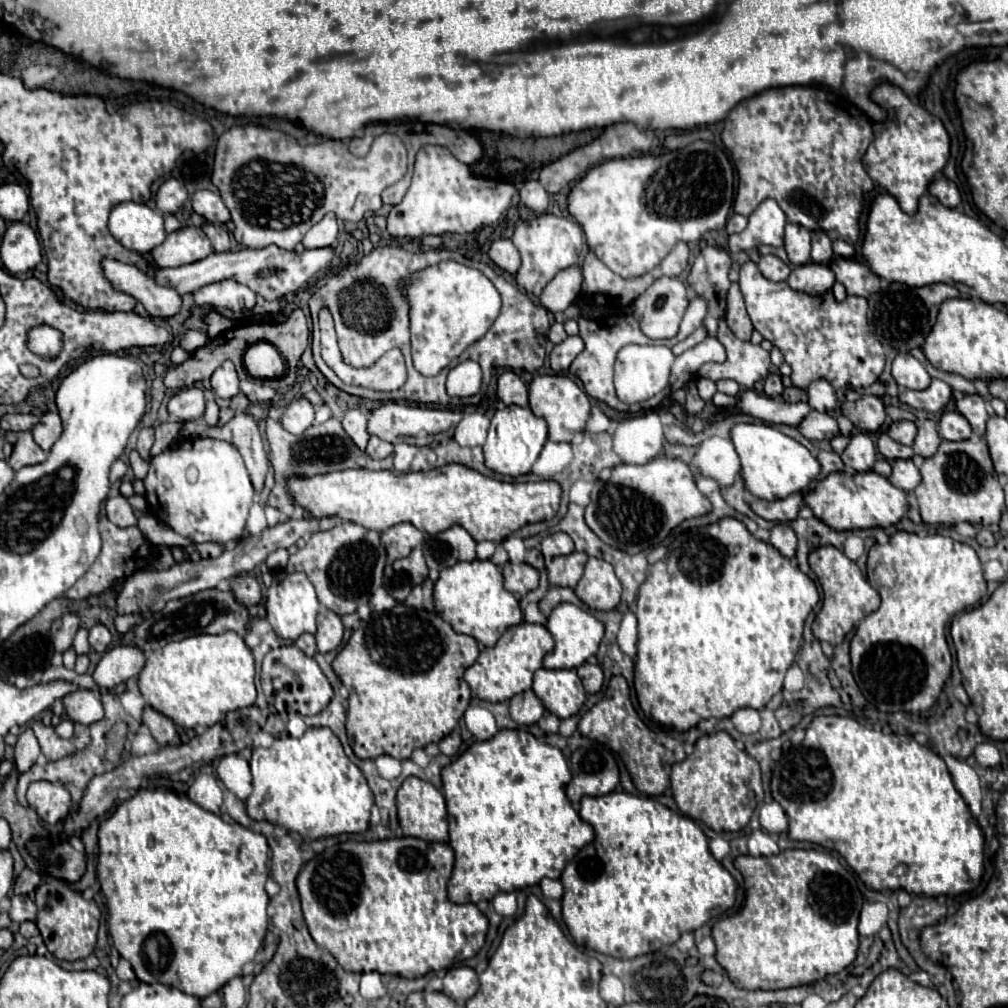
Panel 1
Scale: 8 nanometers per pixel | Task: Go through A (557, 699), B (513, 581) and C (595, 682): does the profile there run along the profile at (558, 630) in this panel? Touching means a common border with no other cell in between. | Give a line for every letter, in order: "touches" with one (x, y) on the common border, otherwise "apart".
A: touches (559, 668)
B: apart
C: touches (584, 663)

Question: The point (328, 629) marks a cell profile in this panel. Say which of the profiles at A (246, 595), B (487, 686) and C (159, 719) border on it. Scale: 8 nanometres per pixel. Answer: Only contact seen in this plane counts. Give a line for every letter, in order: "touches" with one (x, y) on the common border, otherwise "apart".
A: apart
B: apart
C: apart

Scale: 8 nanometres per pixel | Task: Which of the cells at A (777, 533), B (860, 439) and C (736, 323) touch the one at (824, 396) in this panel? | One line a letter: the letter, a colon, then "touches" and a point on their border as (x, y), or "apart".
A: apart
B: apart
C: apart

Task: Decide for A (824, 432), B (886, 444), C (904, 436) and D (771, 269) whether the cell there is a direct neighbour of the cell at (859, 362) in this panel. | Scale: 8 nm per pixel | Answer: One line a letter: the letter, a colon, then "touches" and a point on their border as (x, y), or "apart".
A: apart
B: apart
C: apart
D: touches (769, 278)

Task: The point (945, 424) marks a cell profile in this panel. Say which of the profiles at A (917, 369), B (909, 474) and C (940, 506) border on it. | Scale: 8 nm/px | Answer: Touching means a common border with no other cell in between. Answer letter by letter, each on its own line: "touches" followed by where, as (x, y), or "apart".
A: apart
B: apart
C: touches (957, 440)

